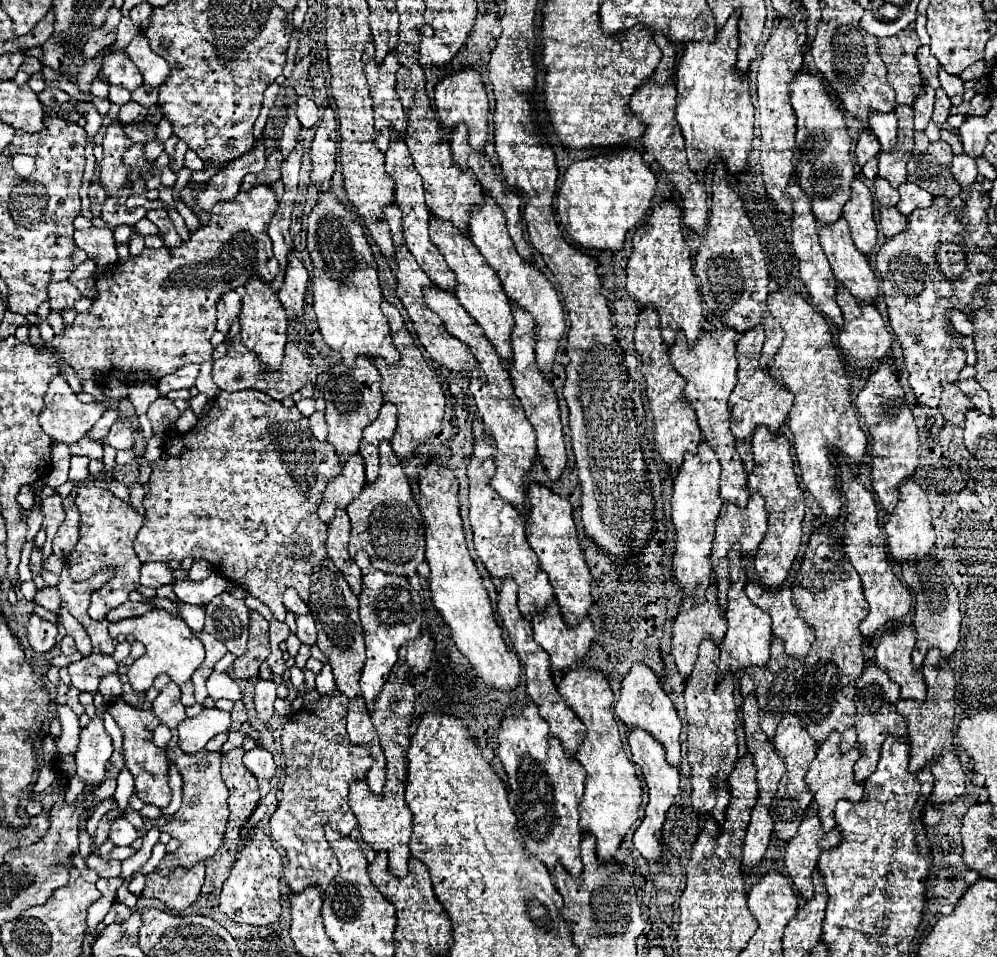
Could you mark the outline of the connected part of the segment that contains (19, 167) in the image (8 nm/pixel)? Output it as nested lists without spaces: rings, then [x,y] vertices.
[[[15,155],[13,157],[13,169],[19,177],[27,177],[35,171],[35,159],[31,159],[27,155]]]

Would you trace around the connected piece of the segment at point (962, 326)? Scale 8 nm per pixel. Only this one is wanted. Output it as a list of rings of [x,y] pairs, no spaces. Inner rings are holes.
[[[951,311],[951,325],[953,325],[959,333],[963,333],[963,335],[967,335],[967,337],[973,337],[973,325],[971,325],[971,321],[969,321],[961,311]]]

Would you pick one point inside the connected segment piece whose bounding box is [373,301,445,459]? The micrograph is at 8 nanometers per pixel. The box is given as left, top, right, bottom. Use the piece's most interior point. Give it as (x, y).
(411, 386)

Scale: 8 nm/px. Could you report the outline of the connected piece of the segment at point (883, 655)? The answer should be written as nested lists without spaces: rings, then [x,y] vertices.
[[[911,625],[895,631],[885,631],[875,653],[875,663],[881,671],[885,671],[891,677],[891,681],[899,685],[902,699],[922,702],[927,695],[927,686],[923,675],[911,665],[915,639],[917,633]]]

